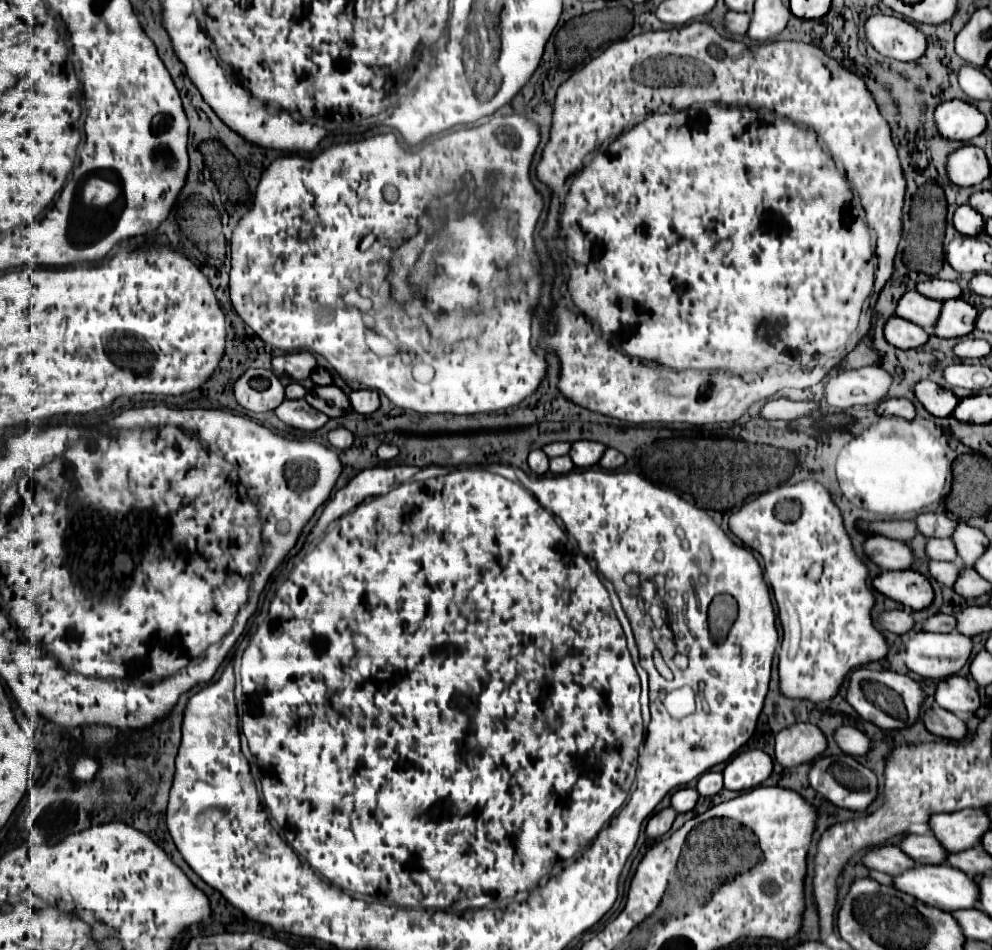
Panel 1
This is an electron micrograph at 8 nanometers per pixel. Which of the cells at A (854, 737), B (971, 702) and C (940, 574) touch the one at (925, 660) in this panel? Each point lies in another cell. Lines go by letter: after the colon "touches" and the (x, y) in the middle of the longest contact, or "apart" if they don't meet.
A: apart
B: touches (947, 677)
C: apart

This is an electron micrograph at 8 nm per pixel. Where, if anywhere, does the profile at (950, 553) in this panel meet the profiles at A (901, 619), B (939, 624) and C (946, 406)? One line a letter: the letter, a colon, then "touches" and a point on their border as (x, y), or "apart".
A: apart
B: apart
C: apart

